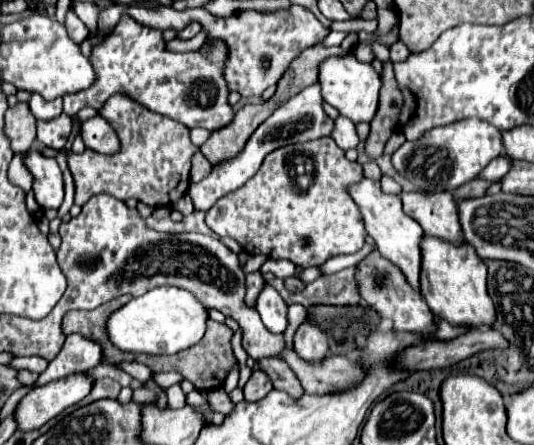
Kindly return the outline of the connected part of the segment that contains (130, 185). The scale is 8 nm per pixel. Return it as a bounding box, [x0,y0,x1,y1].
[69,94,197,208]

